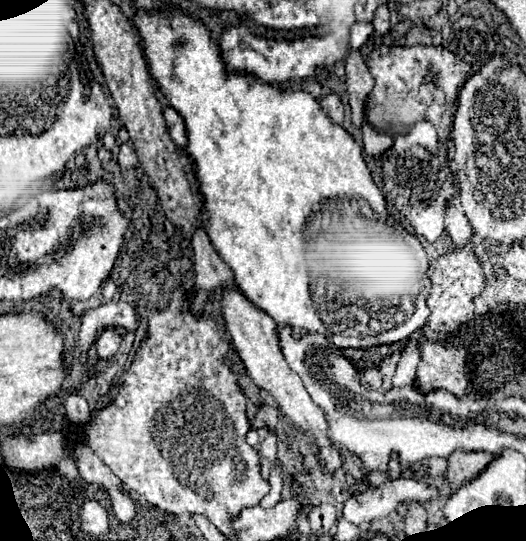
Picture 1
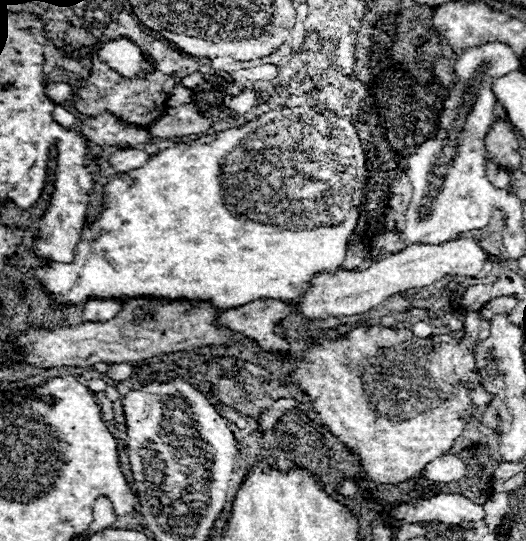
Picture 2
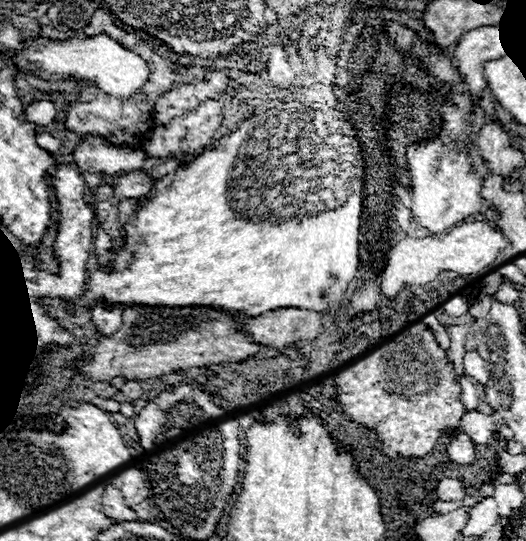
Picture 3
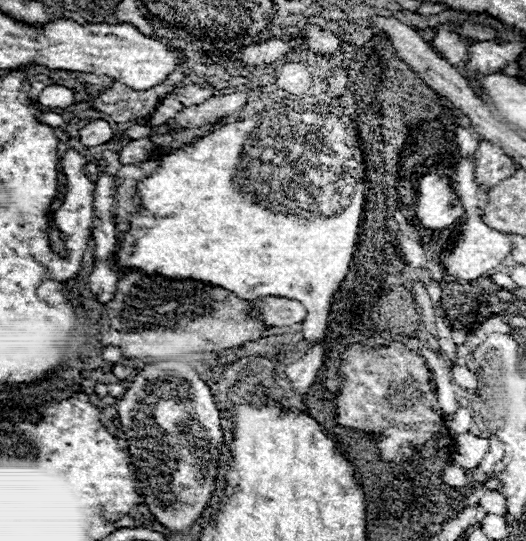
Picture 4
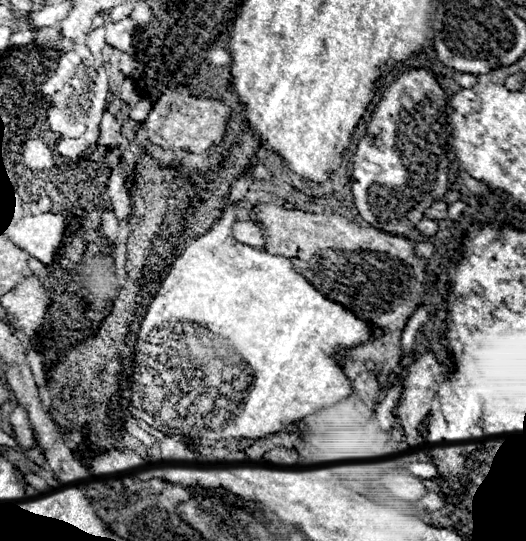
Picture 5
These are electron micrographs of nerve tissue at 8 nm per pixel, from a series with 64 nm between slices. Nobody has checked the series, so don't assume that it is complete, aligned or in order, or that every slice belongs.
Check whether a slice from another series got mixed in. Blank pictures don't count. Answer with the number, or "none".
none

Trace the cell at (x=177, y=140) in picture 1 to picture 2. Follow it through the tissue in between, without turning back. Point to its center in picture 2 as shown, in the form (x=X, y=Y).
(x=96, y=311)

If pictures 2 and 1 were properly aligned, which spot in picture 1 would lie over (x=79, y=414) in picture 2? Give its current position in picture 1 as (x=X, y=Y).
(x=75, y=133)

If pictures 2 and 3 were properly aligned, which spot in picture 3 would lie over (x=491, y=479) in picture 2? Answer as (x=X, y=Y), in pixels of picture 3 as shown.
(x=502, y=458)

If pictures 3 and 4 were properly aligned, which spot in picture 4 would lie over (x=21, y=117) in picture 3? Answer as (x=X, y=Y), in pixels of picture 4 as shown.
(x=37, y=97)

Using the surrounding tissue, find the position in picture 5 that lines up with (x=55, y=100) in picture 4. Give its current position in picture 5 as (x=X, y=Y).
(x=406, y=485)

